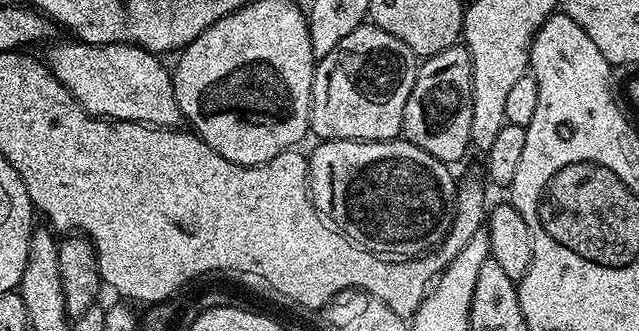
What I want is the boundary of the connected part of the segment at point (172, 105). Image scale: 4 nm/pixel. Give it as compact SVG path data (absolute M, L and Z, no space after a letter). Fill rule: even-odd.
M60 43L57 47L47 48L46 62L52 75L66 85L66 89L80 102L82 110L90 115L119 121L122 123L146 123L149 127L176 129L181 126L182 116L178 97L174 97L172 71L164 68L164 59L153 55L145 47L136 47L133 43L107 43L94 45L93 43Z

